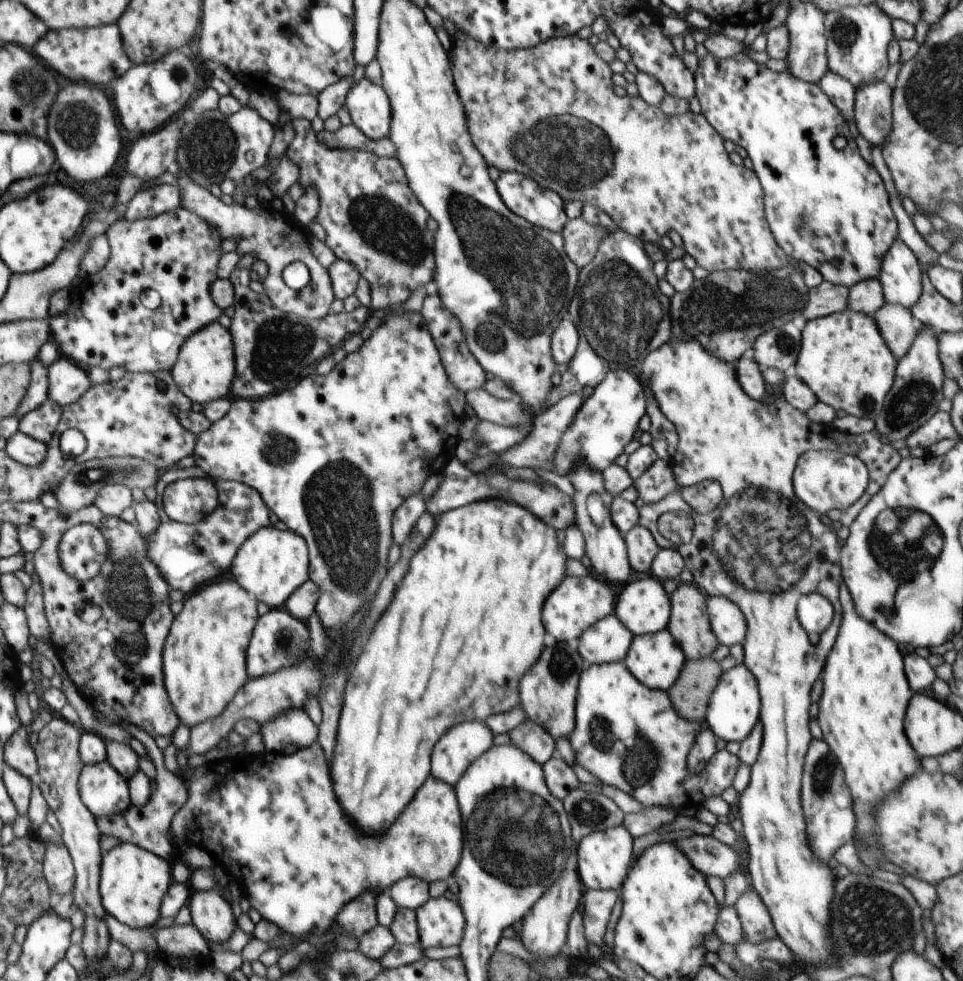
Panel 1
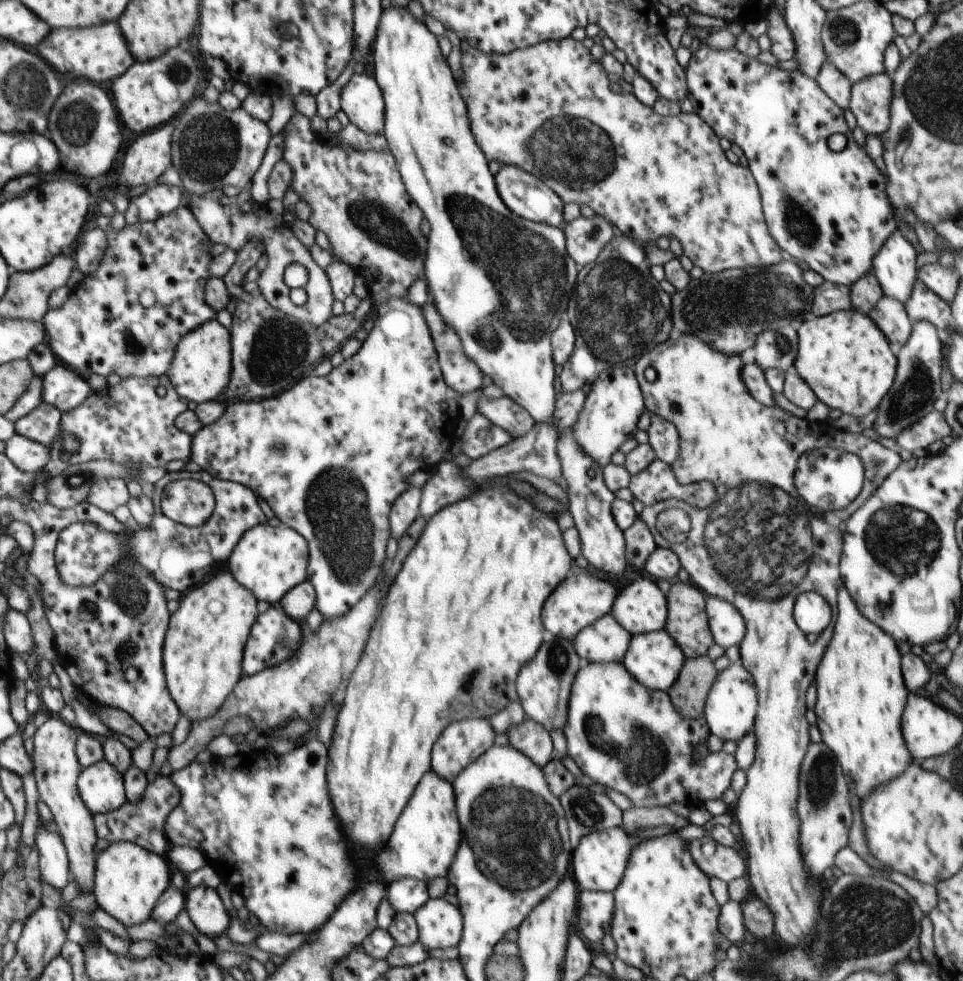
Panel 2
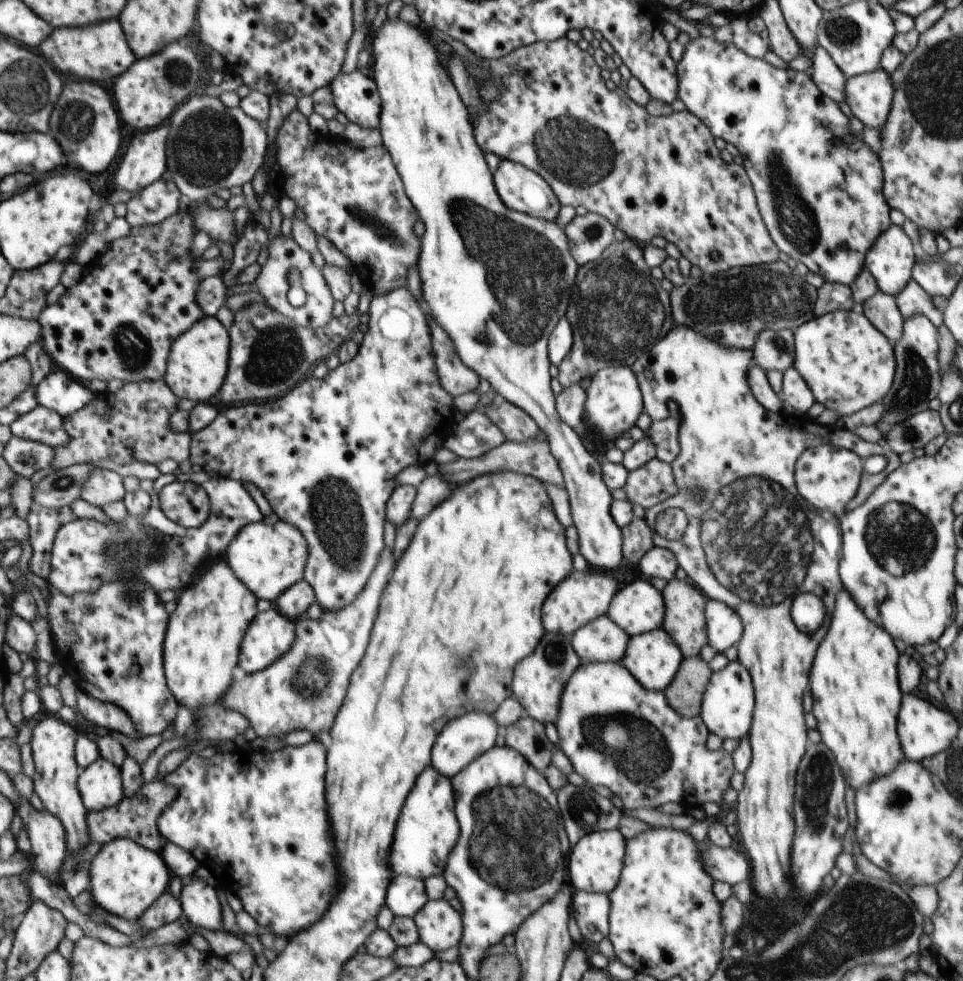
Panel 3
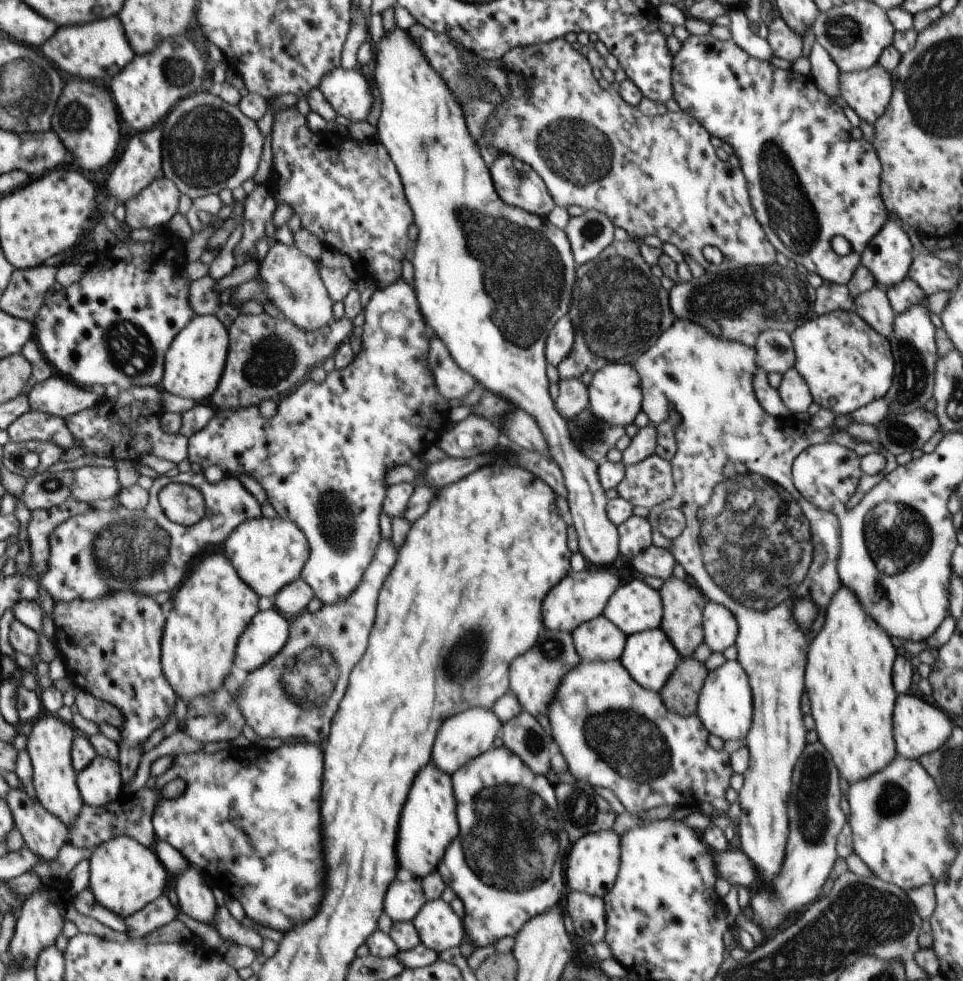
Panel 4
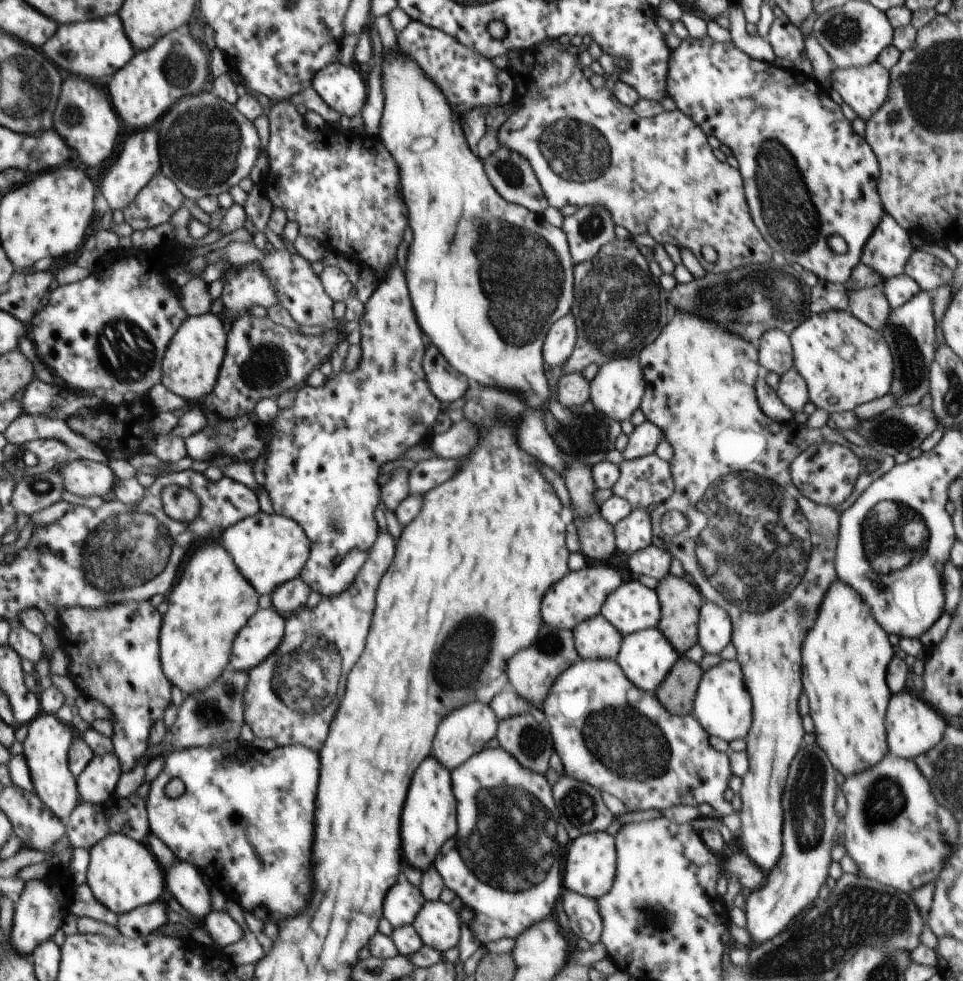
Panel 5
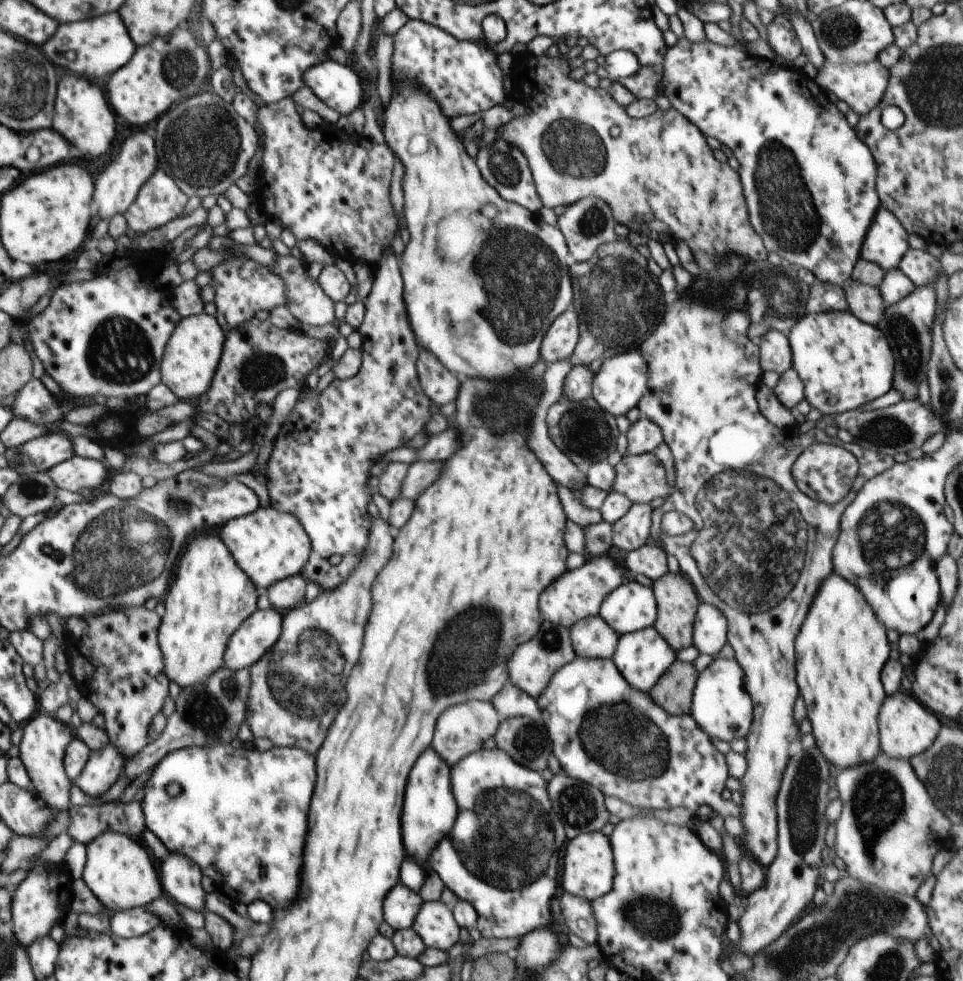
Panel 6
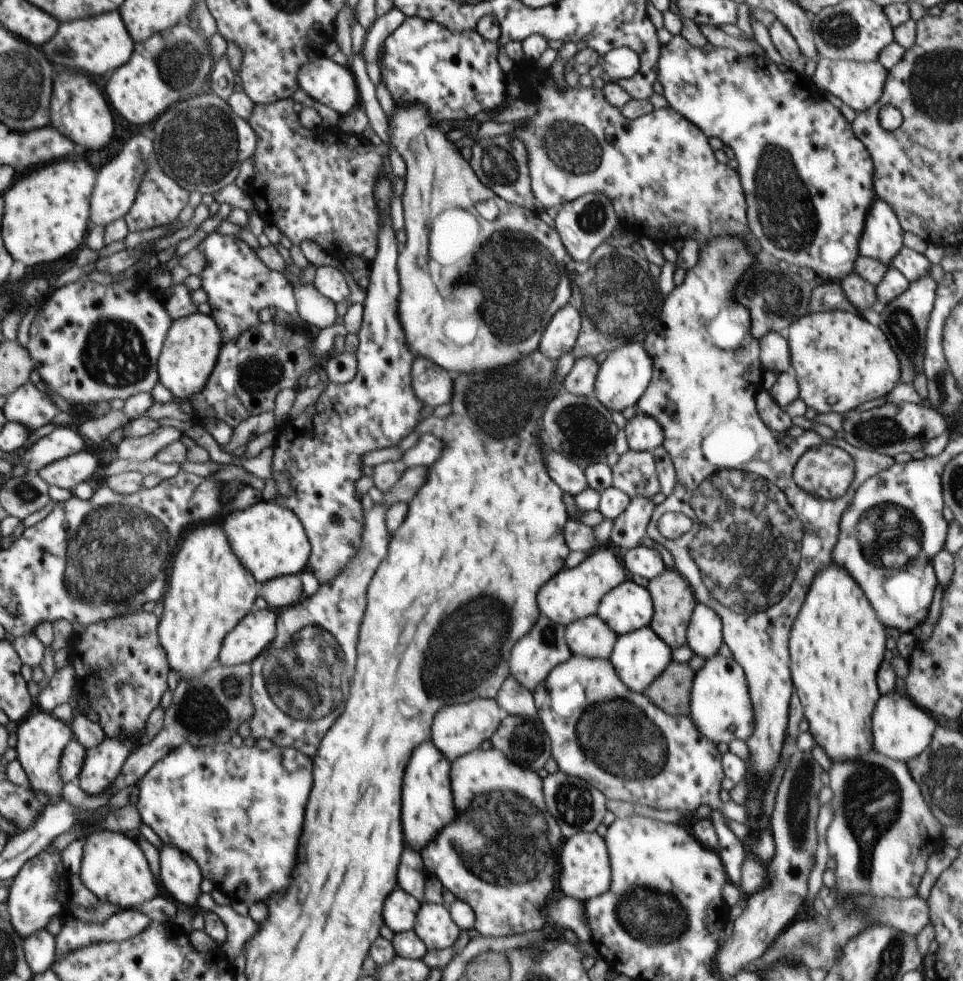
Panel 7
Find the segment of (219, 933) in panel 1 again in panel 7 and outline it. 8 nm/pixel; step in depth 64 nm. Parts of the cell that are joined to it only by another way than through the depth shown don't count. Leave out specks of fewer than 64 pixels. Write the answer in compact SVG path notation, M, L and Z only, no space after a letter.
M163 844L160 849L160 876L163 886L163 892L171 899L178 900L180 904L186 904L189 908L196 909L194 904L200 898L200 882L202 882L202 875L200 874L200 867L196 864L196 860L190 855L186 855L185 851L178 850L177 847L168 847Z

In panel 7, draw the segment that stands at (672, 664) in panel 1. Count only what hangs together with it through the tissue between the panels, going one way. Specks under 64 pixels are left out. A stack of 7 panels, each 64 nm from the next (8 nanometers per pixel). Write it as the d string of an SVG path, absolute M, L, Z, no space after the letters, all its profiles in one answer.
M648 626L618 636L609 659L620 680L630 690L645 693L647 688L672 662L672 649L652 630L652 627Z

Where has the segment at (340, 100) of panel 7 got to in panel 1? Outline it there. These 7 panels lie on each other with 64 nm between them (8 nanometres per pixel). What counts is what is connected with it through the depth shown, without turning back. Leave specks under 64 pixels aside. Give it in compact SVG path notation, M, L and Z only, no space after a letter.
M364 78L353 83L345 98L352 122L374 140L389 138L392 120L389 94Z

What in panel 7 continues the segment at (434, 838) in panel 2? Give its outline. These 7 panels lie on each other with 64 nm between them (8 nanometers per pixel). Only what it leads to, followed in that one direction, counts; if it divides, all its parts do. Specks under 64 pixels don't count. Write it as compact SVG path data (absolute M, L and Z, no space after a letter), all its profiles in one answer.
M428 740L414 750L404 776L402 828L406 844L422 852L456 818L456 813L451 789L451 762Z

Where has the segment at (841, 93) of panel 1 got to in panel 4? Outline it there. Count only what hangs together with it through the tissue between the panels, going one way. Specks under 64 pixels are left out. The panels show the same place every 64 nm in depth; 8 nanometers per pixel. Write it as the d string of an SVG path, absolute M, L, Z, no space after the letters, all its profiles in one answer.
M818 42L811 49L809 60L811 64L811 74L818 90L835 99L841 95L840 81L841 71L832 60L831 54Z

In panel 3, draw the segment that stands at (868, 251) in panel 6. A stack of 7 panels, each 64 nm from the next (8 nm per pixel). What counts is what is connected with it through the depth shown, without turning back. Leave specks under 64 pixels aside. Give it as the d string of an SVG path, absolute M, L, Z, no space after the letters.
M892 225L882 233L865 258L865 268L876 279L879 290L897 297L912 279L915 255L902 227Z

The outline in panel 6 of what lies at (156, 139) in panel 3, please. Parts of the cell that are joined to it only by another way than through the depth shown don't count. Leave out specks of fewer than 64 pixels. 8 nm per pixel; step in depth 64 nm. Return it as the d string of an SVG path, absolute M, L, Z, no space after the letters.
M138 132L124 142L122 150L112 158L108 168L98 178L94 200L98 203L101 219L111 219L115 214L124 214L137 200L145 182L150 180L156 171L156 153L157 142L146 132Z

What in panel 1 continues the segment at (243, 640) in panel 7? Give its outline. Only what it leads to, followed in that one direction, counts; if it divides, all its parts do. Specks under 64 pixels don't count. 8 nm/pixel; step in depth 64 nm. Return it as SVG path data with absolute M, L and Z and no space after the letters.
M273 608L258 617L256 630L250 642L250 678L277 673L281 668L293 667L311 654L309 628L305 621L294 618L286 608Z

